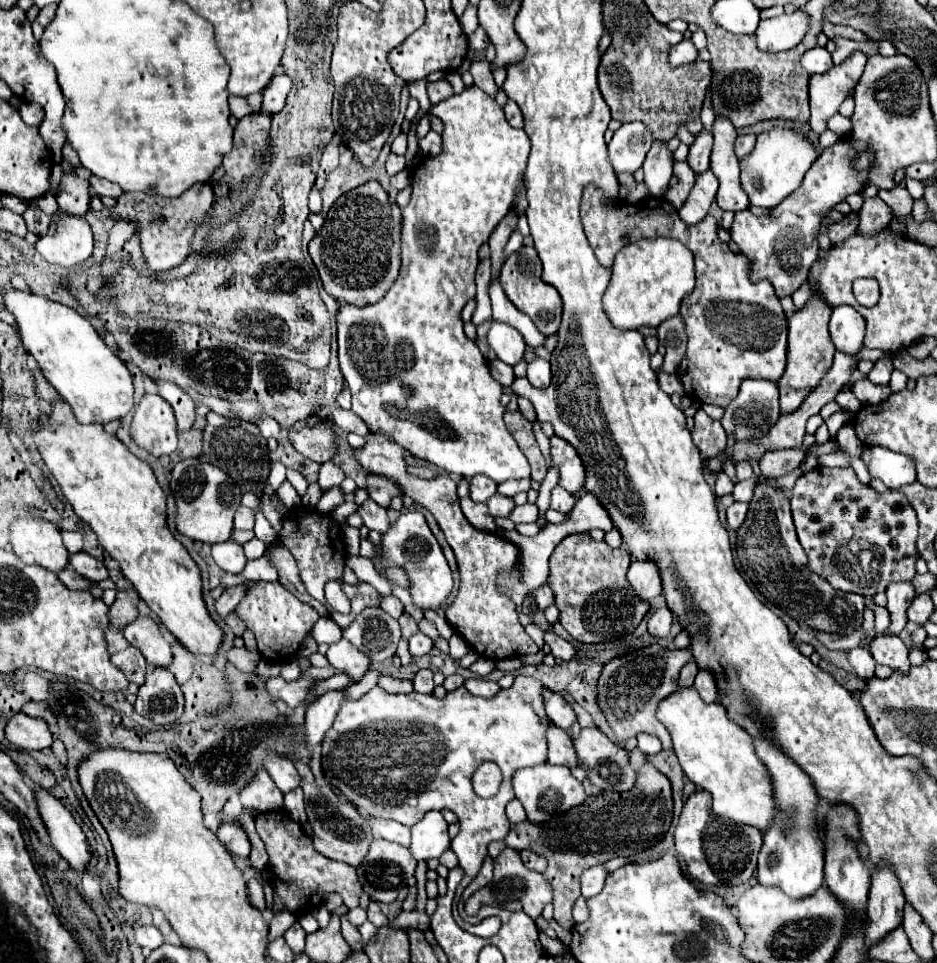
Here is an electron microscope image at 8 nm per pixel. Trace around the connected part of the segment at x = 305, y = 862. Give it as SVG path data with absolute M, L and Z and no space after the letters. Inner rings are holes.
M286 810L258 814L258 836L262 838L270 858L268 866L270 870L274 870L274 914L282 910L300 914L305 909L304 904L316 901L322 898L322 894L330 892L338 892L348 908L358 906L362 886L356 880L356 868L320 856L312 848L312 840L304 834L302 826L296 820L292 820Z

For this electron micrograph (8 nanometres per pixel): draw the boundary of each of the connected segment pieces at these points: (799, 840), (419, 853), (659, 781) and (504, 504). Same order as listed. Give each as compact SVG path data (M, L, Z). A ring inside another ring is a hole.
M762 736L756 738L754 744L756 754L772 774L776 802L780 806L778 820L764 834L764 844L758 854L756 878L762 886L782 888L782 892L786 892L786 896L794 900L812 896L820 886L824 886L824 842L816 830L818 796L814 792L814 786L810 784L810 778L774 744L770 744L770 740Z
M440 812L426 814L418 824L410 828L410 832L412 832L412 842L408 850L416 862L440 858L442 852L450 848L448 824Z
M644 762L636 774L634 788L628 792L600 792L598 796L588 796L584 804L574 806L542 824L534 824L530 820L512 824L504 842L518 852L532 850L548 860L546 880L554 888L554 920L564 930L570 930L574 926L572 904L580 896L580 874L590 866L604 864L606 860L618 856L630 858L656 846L670 828L672 808L670 780L650 762Z
M494 494L494 496L486 502L486 506L488 506L490 516L498 518L498 516L508 516L510 510L514 508L514 502L512 502L512 498L506 498L506 496Z

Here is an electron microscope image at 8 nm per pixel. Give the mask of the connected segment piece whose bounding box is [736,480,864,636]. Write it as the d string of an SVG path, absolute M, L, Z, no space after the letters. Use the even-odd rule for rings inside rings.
M766 480L756 484L754 498L750 500L750 512L742 528L738 528L736 546L742 570L746 572L748 580L772 606L784 610L798 624L820 632L838 632L844 636L862 626L864 596L844 594L830 588L830 584L820 576L812 578L812 572L806 564L806 554L792 524L790 498L776 484L766 484Z

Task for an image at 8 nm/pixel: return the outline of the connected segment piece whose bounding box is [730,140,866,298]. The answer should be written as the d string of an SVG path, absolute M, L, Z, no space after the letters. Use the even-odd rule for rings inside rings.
M838 140L810 166L798 192L790 194L782 204L778 204L778 208L772 208L768 216L754 216L750 210L736 212L730 236L740 246L740 252L752 258L752 274L766 278L774 286L778 298L792 296L808 280L808 272L818 260L820 246L816 236L824 214L866 184L866 174L856 172L850 166L854 154L856 152L846 140Z

